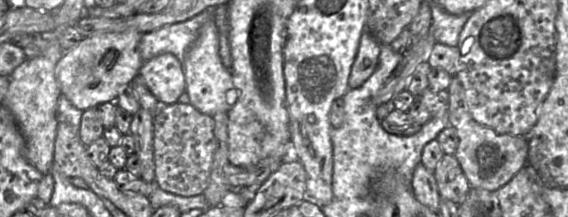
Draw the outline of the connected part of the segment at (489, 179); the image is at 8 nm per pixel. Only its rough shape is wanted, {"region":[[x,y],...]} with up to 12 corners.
{"region":[[452,76],[449,125],[473,189],[497,191],[527,165],[525,136],[479,124]]}

